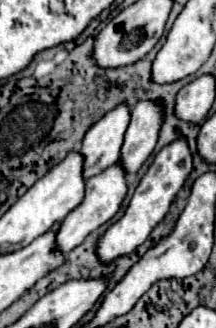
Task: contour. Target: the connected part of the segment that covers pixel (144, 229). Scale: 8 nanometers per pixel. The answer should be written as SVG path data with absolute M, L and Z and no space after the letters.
M176 139L174 143L170 143L168 147L164 147L152 161L150 169L146 171L146 175L142 177L140 185L136 187L124 215L112 223L102 235L100 239L96 241L96 257L100 259L100 263L108 265L112 263L114 259L122 257L122 255L128 255L132 253L136 247L140 247L148 235L152 233L152 229L164 219L164 215L168 213L170 209L170 203L172 199L176 197L176 193L182 189L184 181L188 179L192 171L192 155L188 151L188 145L186 145L186 139Z

